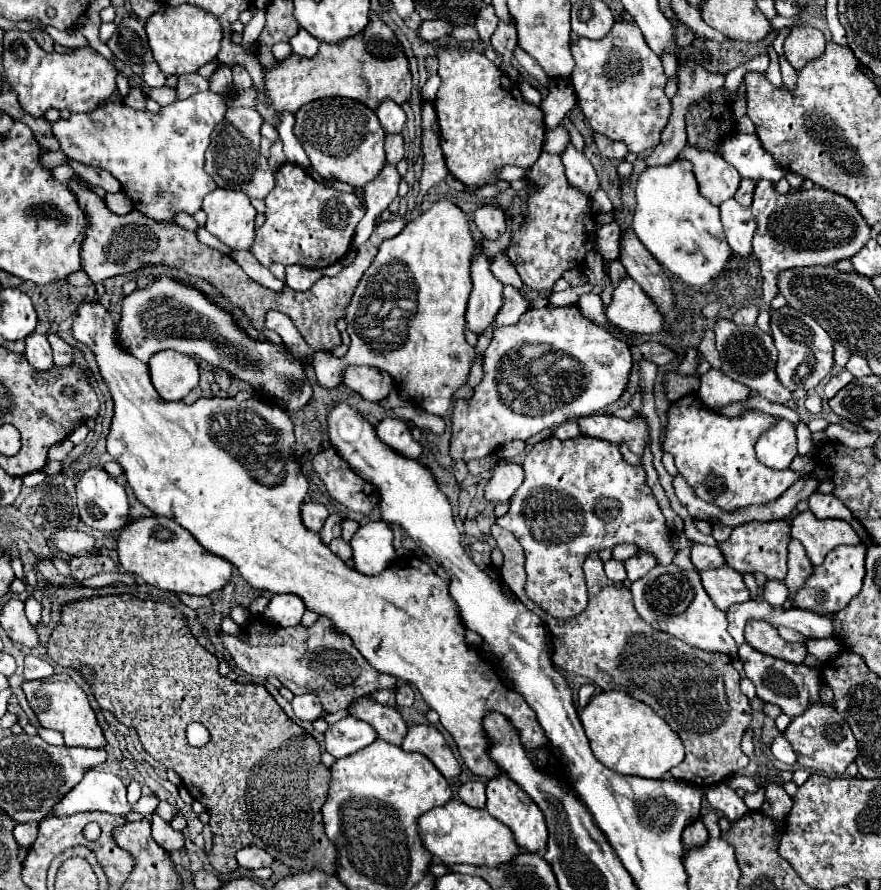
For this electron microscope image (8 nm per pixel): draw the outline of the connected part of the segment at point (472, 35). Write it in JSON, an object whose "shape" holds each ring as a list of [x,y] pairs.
{"shape":[[[472,25],[458,26],[450,34],[450,37],[457,41],[481,42],[477,30]]]}

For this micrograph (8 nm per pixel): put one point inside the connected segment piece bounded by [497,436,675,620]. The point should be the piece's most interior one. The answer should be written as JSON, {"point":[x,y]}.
{"point":[579,495]}

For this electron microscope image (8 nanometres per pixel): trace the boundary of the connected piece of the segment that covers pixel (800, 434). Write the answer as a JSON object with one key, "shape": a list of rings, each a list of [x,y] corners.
{"shape":[[[799,422],[795,426],[795,432],[797,432],[797,440],[799,440],[799,454],[809,454],[813,450],[813,436],[811,436],[811,430],[805,422]]]}

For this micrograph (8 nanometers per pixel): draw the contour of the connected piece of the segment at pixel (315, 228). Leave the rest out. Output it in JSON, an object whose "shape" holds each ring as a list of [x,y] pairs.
{"shape":[[[285,162],[275,172],[277,186],[265,198],[265,224],[255,234],[251,254],[263,264],[299,264],[307,268],[325,268],[341,260],[353,240],[355,226],[363,218],[363,202],[355,194],[317,184],[301,166]]]}

